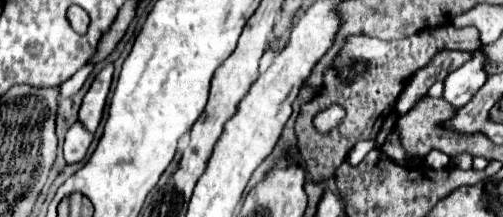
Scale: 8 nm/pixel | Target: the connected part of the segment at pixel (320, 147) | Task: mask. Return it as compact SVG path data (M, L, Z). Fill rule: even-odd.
M452 25L444 27L434 27L426 29L422 33L416 33L414 37L406 37L400 41L380 41L372 37L346 37L342 49L334 57L332 65L324 73L324 83L320 91L316 93L314 99L304 103L300 107L300 113L294 123L296 131L296 147L306 163L304 173L310 175L312 183L326 181L334 177L334 169L346 159L348 151L354 147L354 143L362 139L374 139L380 131L380 125L384 123L388 111L394 111L398 93L404 89L406 81L410 79L410 73L416 69L424 67L436 51L442 49L458 49L458 51L468 51L472 53L478 49L480 43L480 33L474 27L464 27L456 29ZM350 91L354 93L354 103L350 101ZM340 103L346 109L346 117L340 127L334 127L330 133L322 135L314 131L312 127L312 117L324 109L326 105Z

